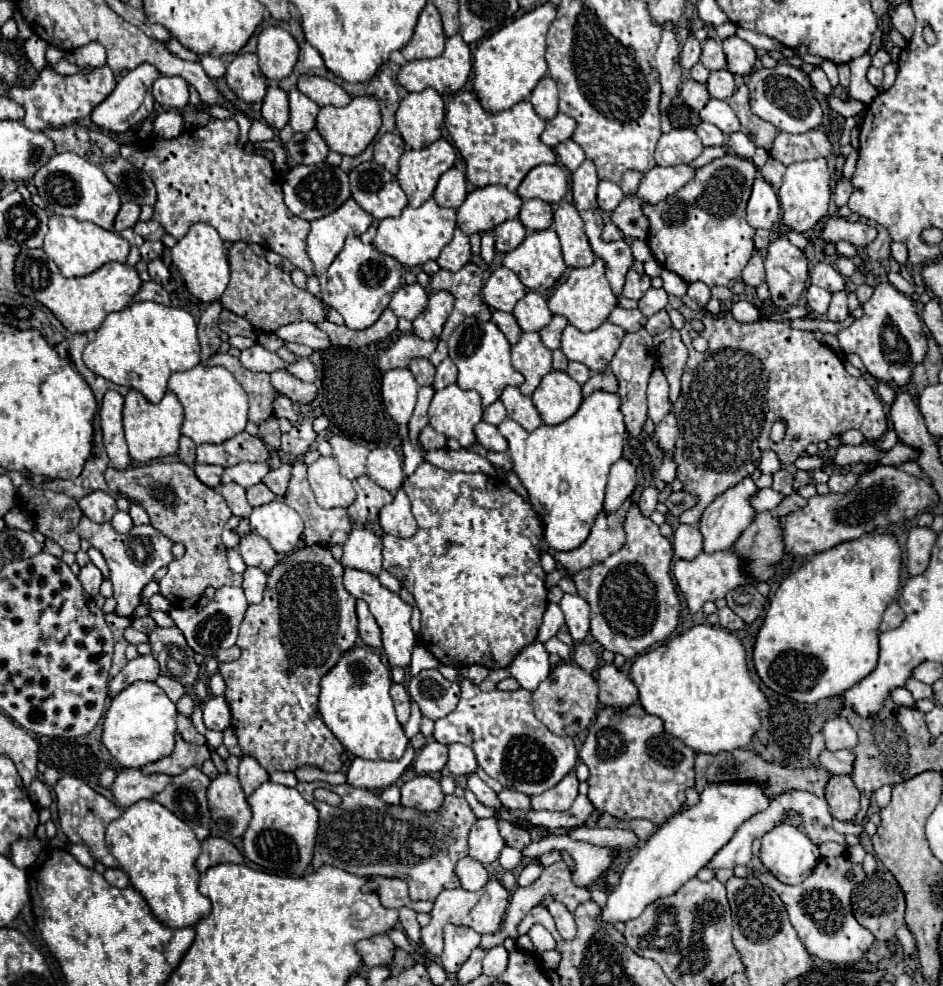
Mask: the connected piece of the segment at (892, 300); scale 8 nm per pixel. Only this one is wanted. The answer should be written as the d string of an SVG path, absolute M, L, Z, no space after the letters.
M877 282L873 296L863 304L865 316L855 320L849 328L841 330L837 340L845 354L857 354L867 372L881 382L901 388L911 380L911 370L925 358L927 340L923 334L923 322L917 316L917 308L911 298L901 294L889 282Z

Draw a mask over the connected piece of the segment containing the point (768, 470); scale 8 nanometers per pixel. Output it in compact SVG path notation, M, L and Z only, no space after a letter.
M765 450L763 454L761 454L761 460L759 460L759 470L763 472L763 474L775 474L777 470L781 468L781 462L779 462L779 458L777 458L777 454L773 452L773 450Z

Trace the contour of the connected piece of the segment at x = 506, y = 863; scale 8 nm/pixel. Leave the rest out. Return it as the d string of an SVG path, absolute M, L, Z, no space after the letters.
M505 846L499 854L499 864L505 868L505 870L513 870L517 864L521 862L521 852L511 848L511 846Z

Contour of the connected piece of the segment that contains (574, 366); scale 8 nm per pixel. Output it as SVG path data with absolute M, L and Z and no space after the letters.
M569 362L567 374L569 374L575 382L579 382L579 384L585 384L585 382L589 380L589 376L591 376L589 368L587 368L585 364L581 364L581 362Z

